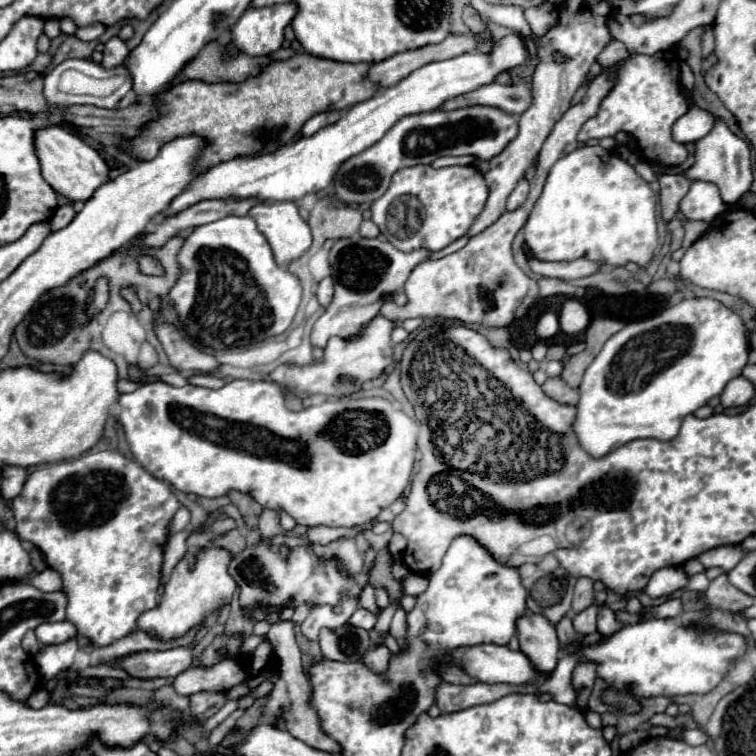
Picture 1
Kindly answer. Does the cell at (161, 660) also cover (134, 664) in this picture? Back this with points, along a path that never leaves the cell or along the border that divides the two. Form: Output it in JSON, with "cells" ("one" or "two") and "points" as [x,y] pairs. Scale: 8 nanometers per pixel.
{"cells":"one","points":[[148,660]]}

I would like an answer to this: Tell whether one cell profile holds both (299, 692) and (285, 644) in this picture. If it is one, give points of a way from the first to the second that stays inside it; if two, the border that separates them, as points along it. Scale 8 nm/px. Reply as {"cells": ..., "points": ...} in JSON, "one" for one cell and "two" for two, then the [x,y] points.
{"cells":"one","points":[[293,668]]}

